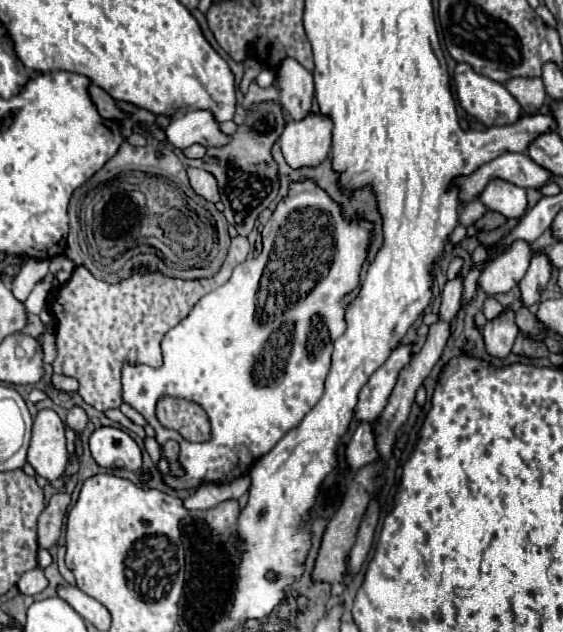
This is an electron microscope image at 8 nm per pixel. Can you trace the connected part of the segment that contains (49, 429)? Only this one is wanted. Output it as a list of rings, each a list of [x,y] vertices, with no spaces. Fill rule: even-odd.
[[[42,409],[34,419],[28,463],[36,469],[38,475],[48,481],[56,481],[66,471],[68,449],[64,437],[64,423],[52,409]]]

